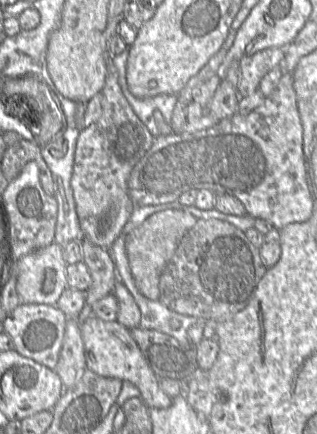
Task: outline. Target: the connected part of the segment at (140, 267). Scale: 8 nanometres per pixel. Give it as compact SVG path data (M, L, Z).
M167 209L152 214L126 236L125 249L130 271L137 289L143 296L153 301L159 300L161 273L172 258L182 237L196 224L197 220L188 212Z

